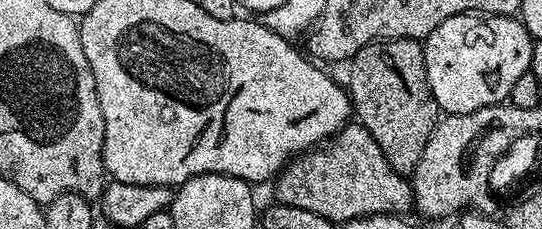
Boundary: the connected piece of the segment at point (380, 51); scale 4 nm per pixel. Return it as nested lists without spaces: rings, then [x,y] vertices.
[[[412,37],[372,41],[349,58],[347,68],[347,92],[356,120],[371,131],[371,139],[379,143],[379,151],[387,155],[387,163],[396,173],[412,174],[439,120],[437,101],[427,83],[422,42]]]

